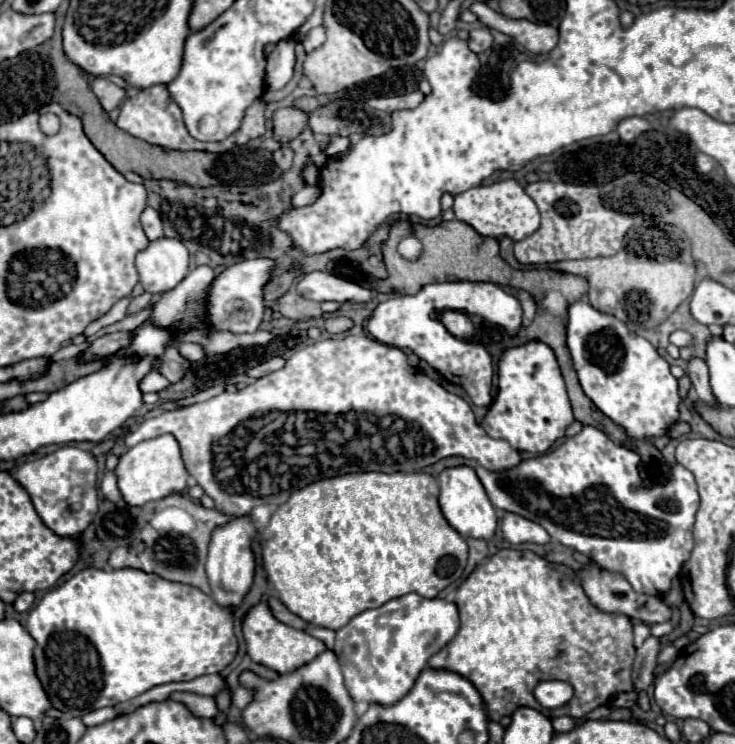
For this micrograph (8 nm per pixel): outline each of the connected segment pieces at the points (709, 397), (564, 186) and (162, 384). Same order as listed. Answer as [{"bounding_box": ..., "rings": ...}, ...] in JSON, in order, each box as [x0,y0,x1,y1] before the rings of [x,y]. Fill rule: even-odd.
[{"bounding_box":[689,358,719,406],"rings":[[[693,358],[691,362],[689,362],[689,378],[691,378],[691,382],[693,382],[693,386],[695,386],[695,390],[697,390],[697,394],[699,394],[699,398],[701,398],[701,402],[705,402],[707,406],[719,406],[719,402],[715,400],[715,396],[713,396],[713,392],[711,392],[711,386],[709,386],[709,374],[707,374],[707,364],[703,362],[703,360],[699,360],[699,358]]]},{"bounding_box":[515,182,633,264],"rings":[[[533,182],[527,188],[527,194],[535,200],[541,212],[541,226],[537,232],[527,236],[527,240],[515,242],[515,258],[521,264],[549,264],[559,260],[579,260],[579,258],[597,258],[597,256],[613,256],[623,248],[623,238],[627,230],[633,226],[633,218],[627,214],[619,214],[603,206],[597,186],[579,186],[567,182]]]},{"bounding_box":[141,372,171,392],"rings":[[[151,372],[143,378],[141,382],[141,390],[143,392],[161,392],[163,388],[167,388],[171,382],[161,374],[161,372]]]}]

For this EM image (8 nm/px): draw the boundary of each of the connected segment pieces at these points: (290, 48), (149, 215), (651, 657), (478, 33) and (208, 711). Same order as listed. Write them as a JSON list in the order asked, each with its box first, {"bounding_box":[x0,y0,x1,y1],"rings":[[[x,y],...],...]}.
[{"bounding_box":[265,38,295,90],"rings":[[[293,38],[281,40],[277,48],[267,56],[267,72],[265,72],[265,88],[279,90],[293,78],[295,66],[295,42]]]},{"bounding_box":[141,206,163,240],"rings":[[[147,206],[141,214],[141,226],[145,230],[145,236],[149,240],[157,240],[163,236],[163,224],[161,224],[161,216],[159,212],[155,212],[151,206]]]},{"bounding_box":[633,636,661,690],"rings":[[[649,636],[643,646],[637,650],[637,658],[633,664],[633,682],[635,682],[635,690],[649,690],[653,684],[653,670],[657,666],[657,654],[661,650],[661,640],[655,636]]]},{"bounding_box":[467,28,493,54],"rings":[[[485,28],[471,30],[471,36],[469,36],[467,44],[469,44],[469,48],[471,48],[473,52],[479,54],[479,52],[485,52],[487,48],[491,48],[491,44],[493,44],[493,36],[491,36],[491,32],[485,30]]]},{"bounding_box":[171,692,217,718],"rings":[[[173,692],[171,700],[185,704],[193,716],[199,716],[199,718],[215,718],[217,716],[215,700],[209,696],[191,694],[191,692]]]}]

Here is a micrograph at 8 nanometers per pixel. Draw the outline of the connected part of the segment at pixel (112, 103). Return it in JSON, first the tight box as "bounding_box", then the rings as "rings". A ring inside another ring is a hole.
{"bounding_box":[91,78,125,112],"rings":[[[93,78],[91,82],[91,90],[95,92],[95,96],[99,98],[101,106],[111,112],[113,108],[117,108],[121,104],[121,100],[125,98],[125,90],[119,88],[117,84],[113,84],[107,78]]]}

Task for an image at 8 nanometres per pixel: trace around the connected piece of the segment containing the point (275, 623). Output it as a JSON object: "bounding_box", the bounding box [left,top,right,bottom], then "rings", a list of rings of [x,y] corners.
{"bounding_box":[243,594,325,674],"rings":[[[267,594],[247,610],[245,618],[243,618],[243,636],[247,642],[247,654],[251,656],[253,662],[265,664],[267,668],[277,670],[279,674],[287,674],[303,664],[307,664],[309,660],[313,660],[319,652],[325,650],[325,644],[317,638],[313,638],[311,634],[303,632],[303,630],[295,630],[283,622],[279,622],[267,602]]]}

